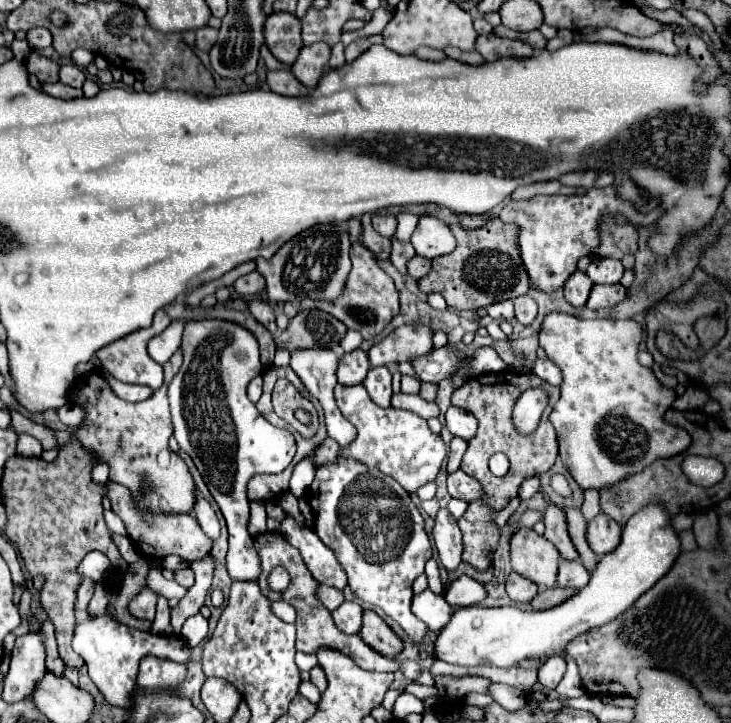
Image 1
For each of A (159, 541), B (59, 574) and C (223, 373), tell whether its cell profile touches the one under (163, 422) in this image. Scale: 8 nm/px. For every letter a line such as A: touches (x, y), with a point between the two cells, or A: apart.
A: touches (166, 512)
B: touches (86, 446)
C: touches (167, 391)

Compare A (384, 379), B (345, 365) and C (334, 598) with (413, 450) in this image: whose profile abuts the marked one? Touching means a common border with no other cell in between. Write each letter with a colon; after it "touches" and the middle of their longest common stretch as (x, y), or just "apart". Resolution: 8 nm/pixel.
A: touches (372, 399)
B: touches (349, 385)
C: apart

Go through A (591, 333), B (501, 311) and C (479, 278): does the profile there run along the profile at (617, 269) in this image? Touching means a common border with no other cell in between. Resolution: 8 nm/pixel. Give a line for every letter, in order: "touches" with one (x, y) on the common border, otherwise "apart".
A: apart
B: apart
C: apart

